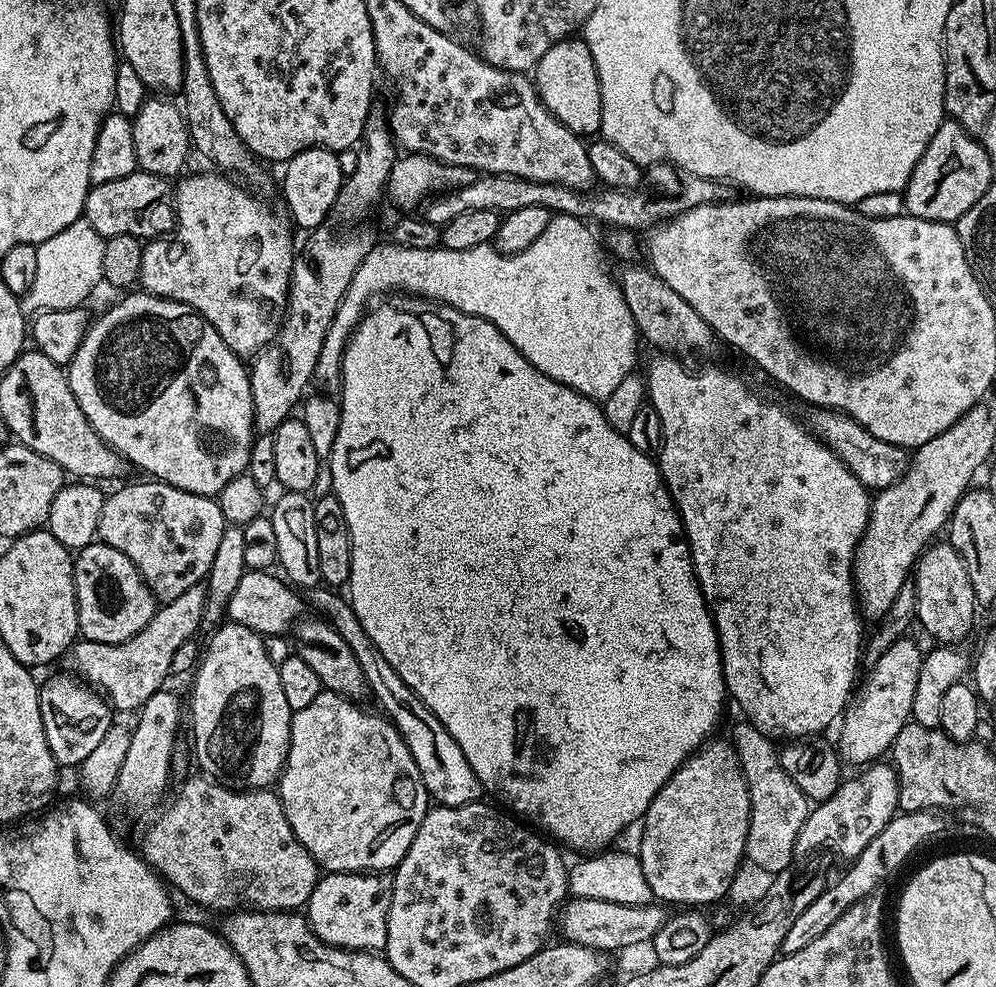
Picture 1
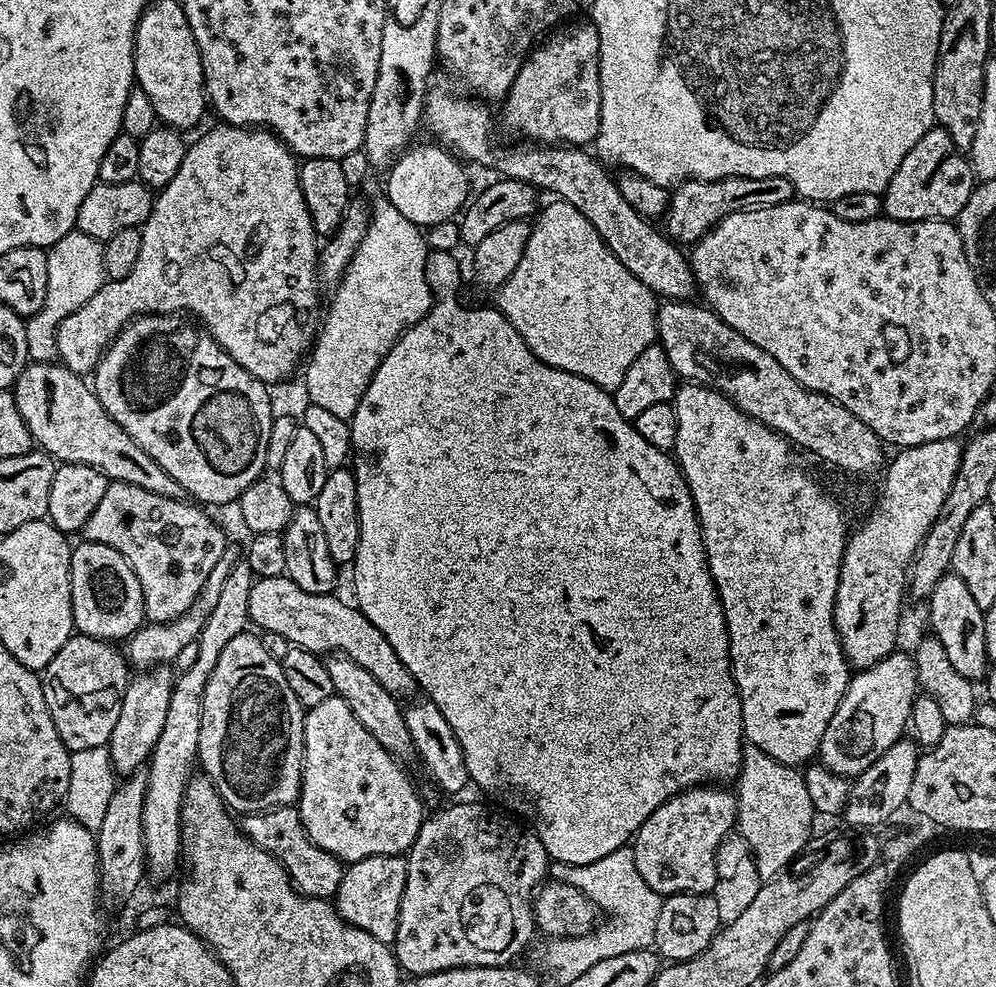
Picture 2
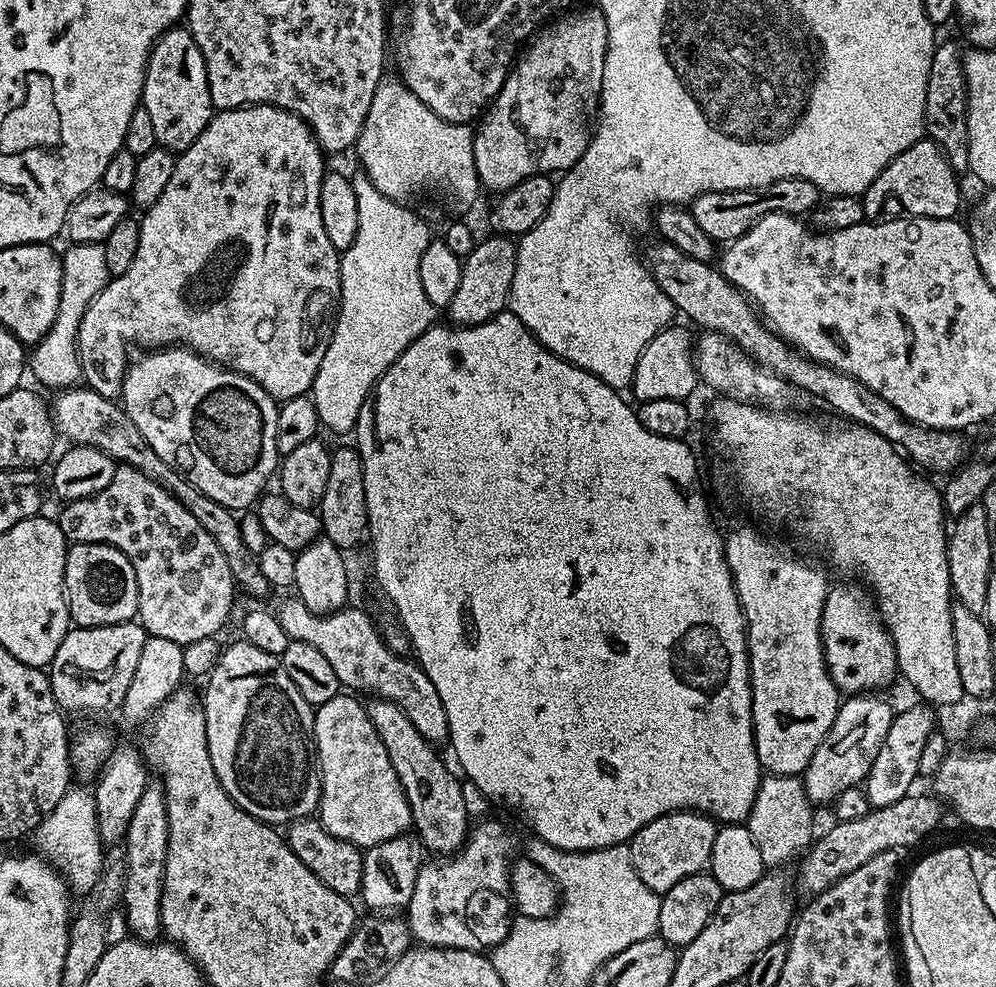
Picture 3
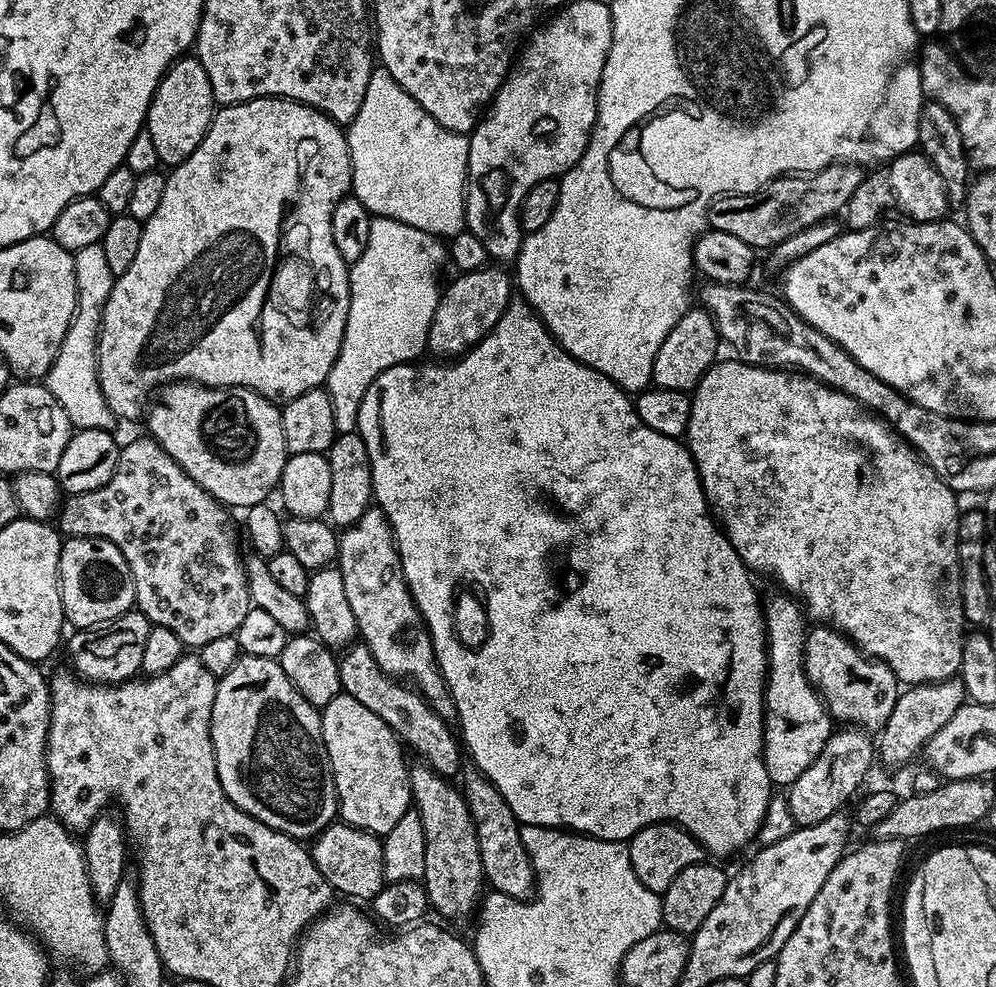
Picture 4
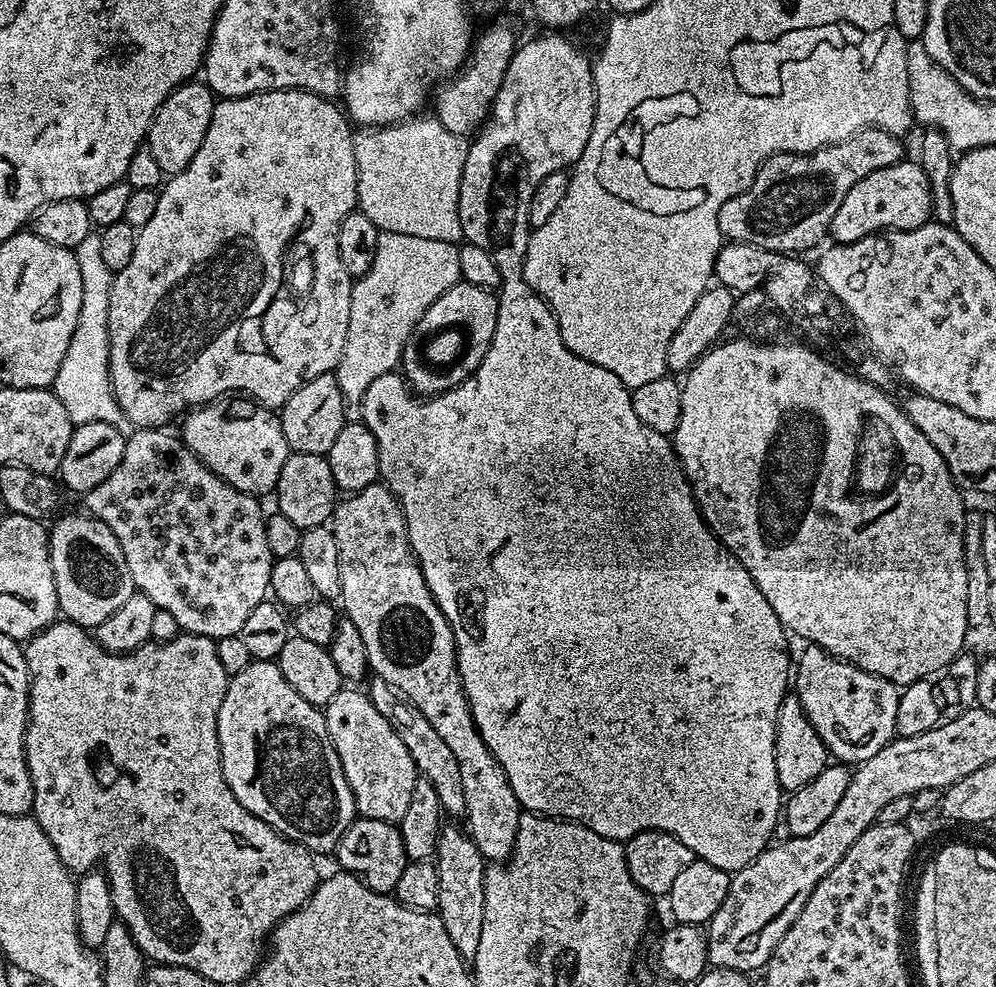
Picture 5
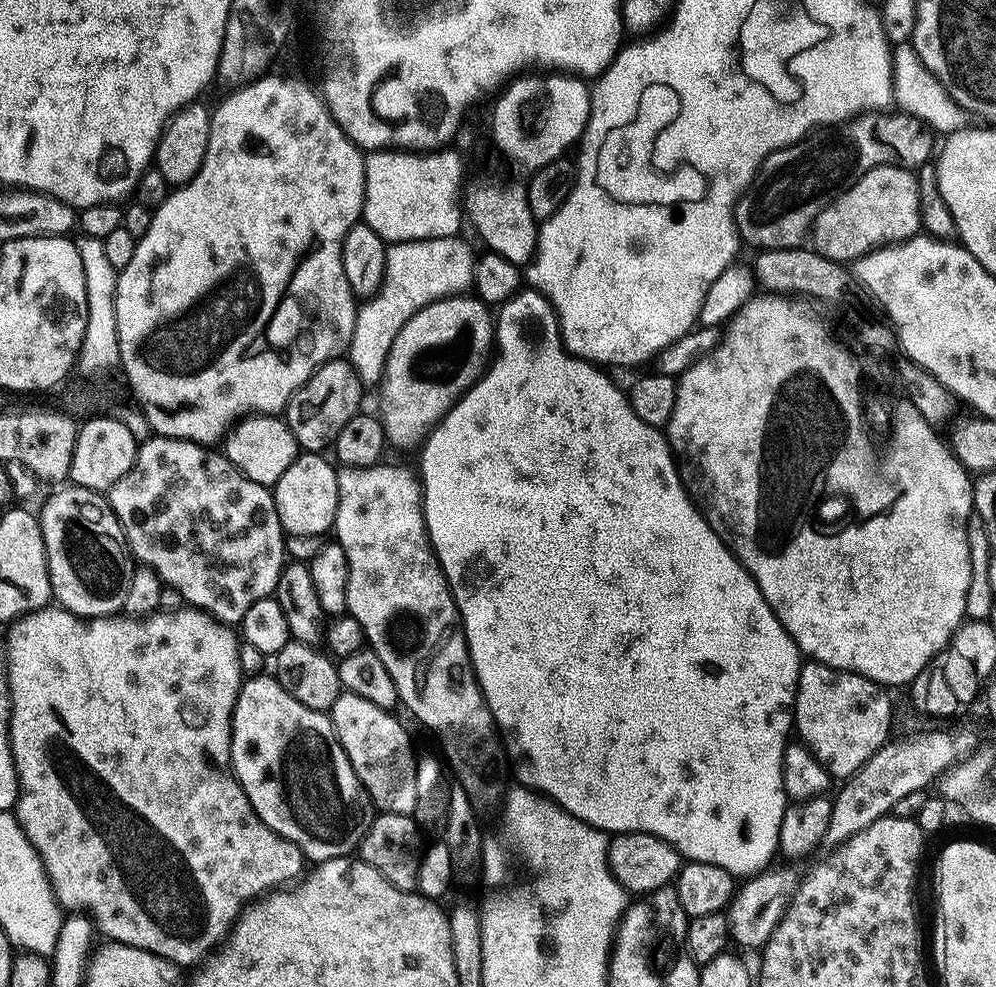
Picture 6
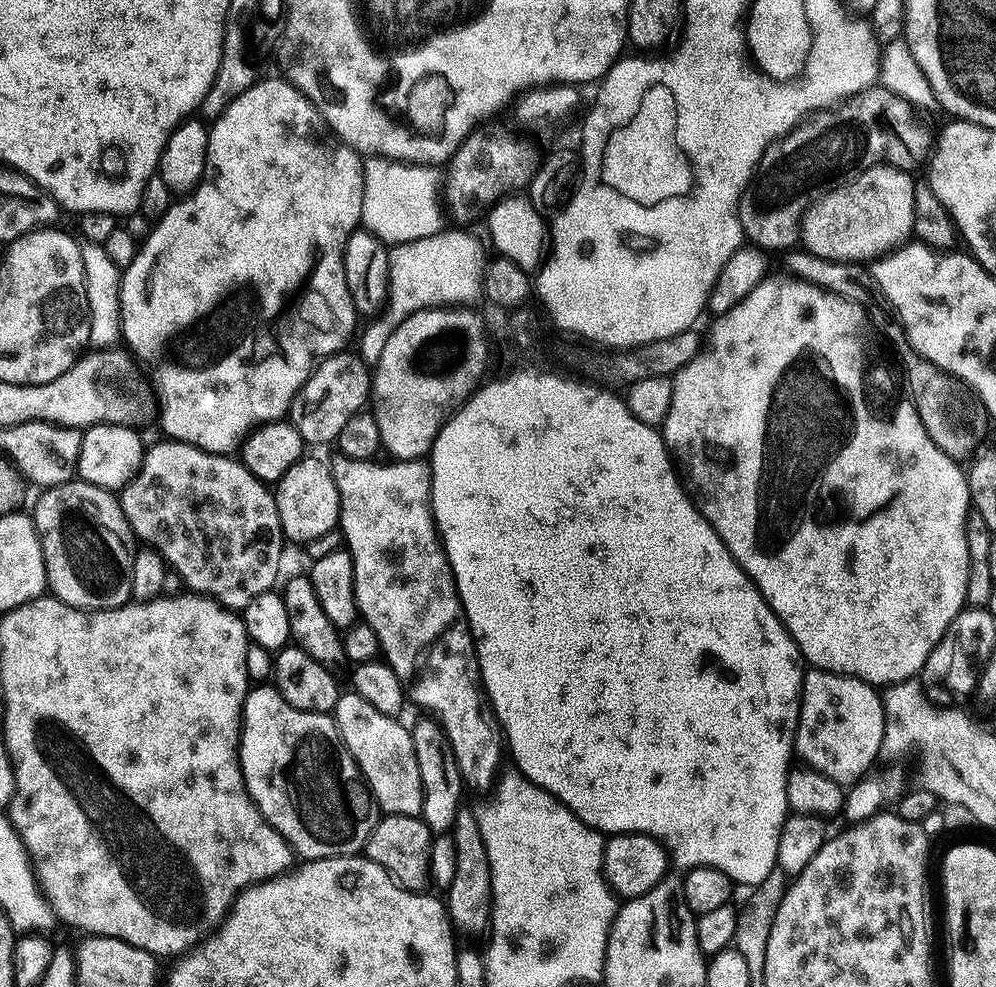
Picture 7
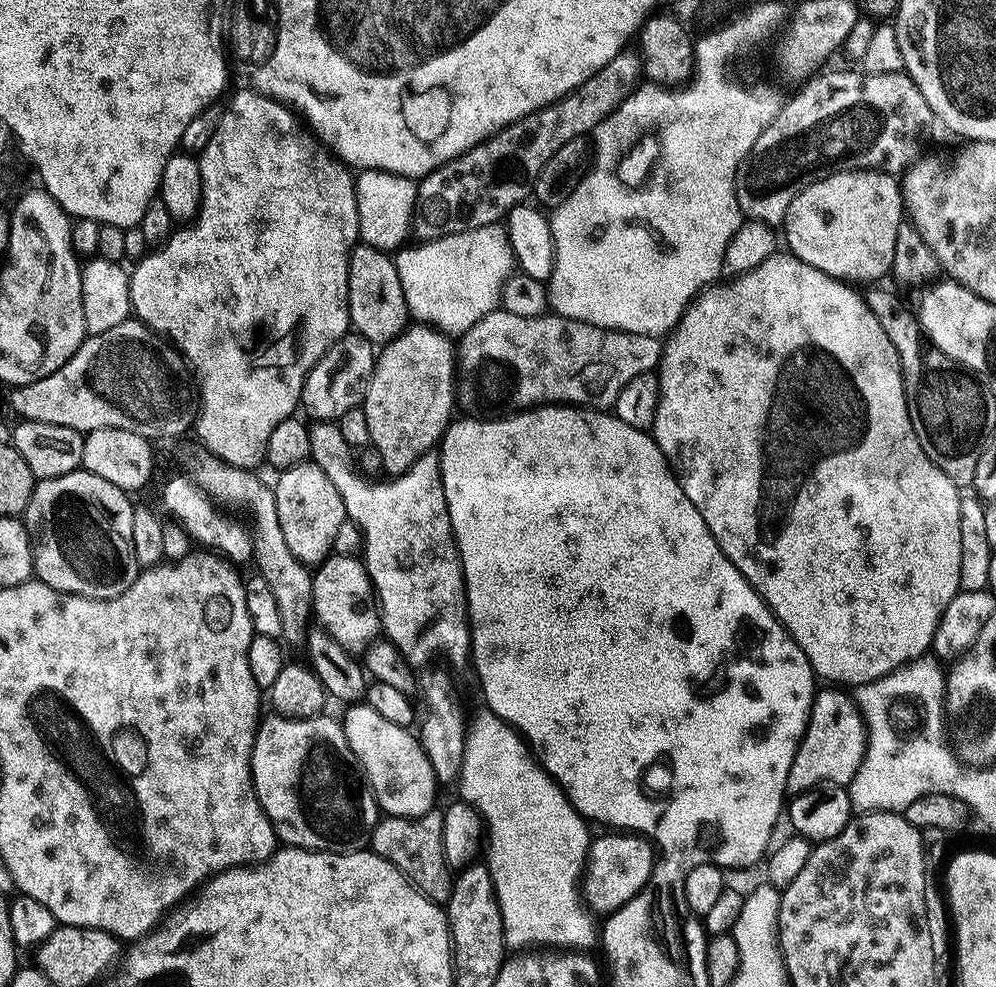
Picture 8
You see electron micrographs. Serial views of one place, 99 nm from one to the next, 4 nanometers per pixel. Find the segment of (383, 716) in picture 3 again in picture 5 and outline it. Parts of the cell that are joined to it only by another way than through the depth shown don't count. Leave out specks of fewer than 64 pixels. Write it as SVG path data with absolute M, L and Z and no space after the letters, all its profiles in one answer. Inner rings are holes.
M441 827L436 843L434 865L438 876L438 902L435 911L454 942L454 950L466 962L475 961L478 942L482 938L482 918L486 914L486 894L484 893L484 870L486 861L463 827Z

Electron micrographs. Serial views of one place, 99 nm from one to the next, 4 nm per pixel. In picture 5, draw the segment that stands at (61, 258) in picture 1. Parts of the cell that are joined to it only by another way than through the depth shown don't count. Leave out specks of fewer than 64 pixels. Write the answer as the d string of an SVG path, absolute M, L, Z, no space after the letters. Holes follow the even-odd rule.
M99 234L87 236L74 251L78 258L78 270L82 274L82 310L78 310L78 326L74 326L74 338L70 338L66 358L62 358L62 366L58 366L58 374L54 378L51 391L55 392L58 402L66 406L66 414L70 414L70 422L74 426L90 422L106 422L114 426L118 434L127 438L136 433L137 427L130 422L130 418L126 418L126 414L122 414L122 406L118 406L110 378L110 290L114 273L102 259L102 238Z

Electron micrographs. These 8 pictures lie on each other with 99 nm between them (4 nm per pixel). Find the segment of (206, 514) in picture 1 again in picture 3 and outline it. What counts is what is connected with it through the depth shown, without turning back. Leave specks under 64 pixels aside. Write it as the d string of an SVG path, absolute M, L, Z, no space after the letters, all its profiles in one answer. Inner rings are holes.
M117 463L114 478L110 478L110 486L98 490L98 494L94 494L90 498L67 501L63 507L60 516L58 515L58 523L65 540L72 544L108 544L111 548L117 548L130 562L130 566L134 570L134 578L138 582L138 606L136 607L138 622L149 636L166 638L180 645L185 645L190 642L198 642L198 638L210 638L220 634L224 623L228 620L228 615L232 612L232 599L238 596L238 585L232 579L230 566L226 562L222 550L218 550L218 542L214 542L214 538L210 538L210 534L206 534L206 530L202 530L202 522L198 522L198 518L194 518L194 514L190 514L190 510L186 510L186 506L182 506L182 502L178 502L178 498L174 498L171 492L167 492L158 482L146 478L146 474L142 474L142 470L129 464Z

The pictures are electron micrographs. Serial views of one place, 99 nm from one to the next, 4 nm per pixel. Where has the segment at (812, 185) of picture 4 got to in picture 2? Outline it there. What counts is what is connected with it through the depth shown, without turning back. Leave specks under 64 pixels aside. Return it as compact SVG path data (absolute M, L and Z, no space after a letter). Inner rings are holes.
M731 176L721 180L685 180L671 189L668 198L666 232L673 241L691 246L701 240L722 218L735 212L749 212L752 208L765 208L785 204L796 196L796 187L786 178L742 178Z

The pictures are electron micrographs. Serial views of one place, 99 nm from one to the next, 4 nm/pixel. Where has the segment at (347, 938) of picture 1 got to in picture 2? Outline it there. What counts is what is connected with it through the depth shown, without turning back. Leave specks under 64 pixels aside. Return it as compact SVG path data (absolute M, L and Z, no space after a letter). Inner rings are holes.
M378 854L370 858L353 860L345 867L342 882L334 897L337 914L348 924L374 934L378 942L391 945L398 930L398 914L402 902L402 890L406 888L407 859L403 855Z

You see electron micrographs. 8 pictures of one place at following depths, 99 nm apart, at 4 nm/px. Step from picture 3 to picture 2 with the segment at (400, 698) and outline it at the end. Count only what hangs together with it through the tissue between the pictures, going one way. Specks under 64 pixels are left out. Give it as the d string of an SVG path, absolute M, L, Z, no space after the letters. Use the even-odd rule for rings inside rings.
M287 574L256 578L249 594L248 619L253 625L257 624L260 632L282 634L289 645L317 654L335 650L339 655L358 662L358 666L374 674L374 678L378 678L392 696L415 697L418 689L414 674L402 666L402 658L394 654L394 646L386 642L386 634L382 634L382 630L378 630L378 626L374 626L374 622L370 622L355 603L348 601L347 604L338 597L336 594L306 594L306 590L302 590L302 586L295 584Z

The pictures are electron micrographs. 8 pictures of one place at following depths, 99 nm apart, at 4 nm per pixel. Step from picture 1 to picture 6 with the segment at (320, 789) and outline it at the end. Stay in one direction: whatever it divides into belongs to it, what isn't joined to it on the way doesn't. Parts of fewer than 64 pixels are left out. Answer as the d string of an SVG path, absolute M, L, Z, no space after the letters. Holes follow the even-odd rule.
M341 691L338 702L334 702L331 710L332 725L336 731L342 750L346 750L346 758L350 758L350 766L354 766L354 774L367 790L368 797L380 812L393 812L412 816L416 811L418 789L414 787L416 777L417 753L412 753L412 740L408 732L392 717L393 713L386 708L374 706L374 702L366 702L366 698L358 698L358 694Z

